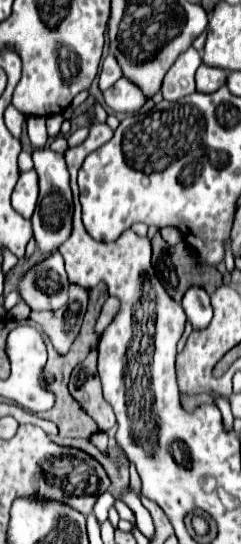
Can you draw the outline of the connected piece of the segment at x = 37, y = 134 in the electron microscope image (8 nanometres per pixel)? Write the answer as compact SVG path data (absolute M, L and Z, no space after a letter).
M28 117L26 125L28 125L28 137L30 137L32 145L36 149L42 149L46 145L46 139L48 139L48 135L46 135L46 117Z

